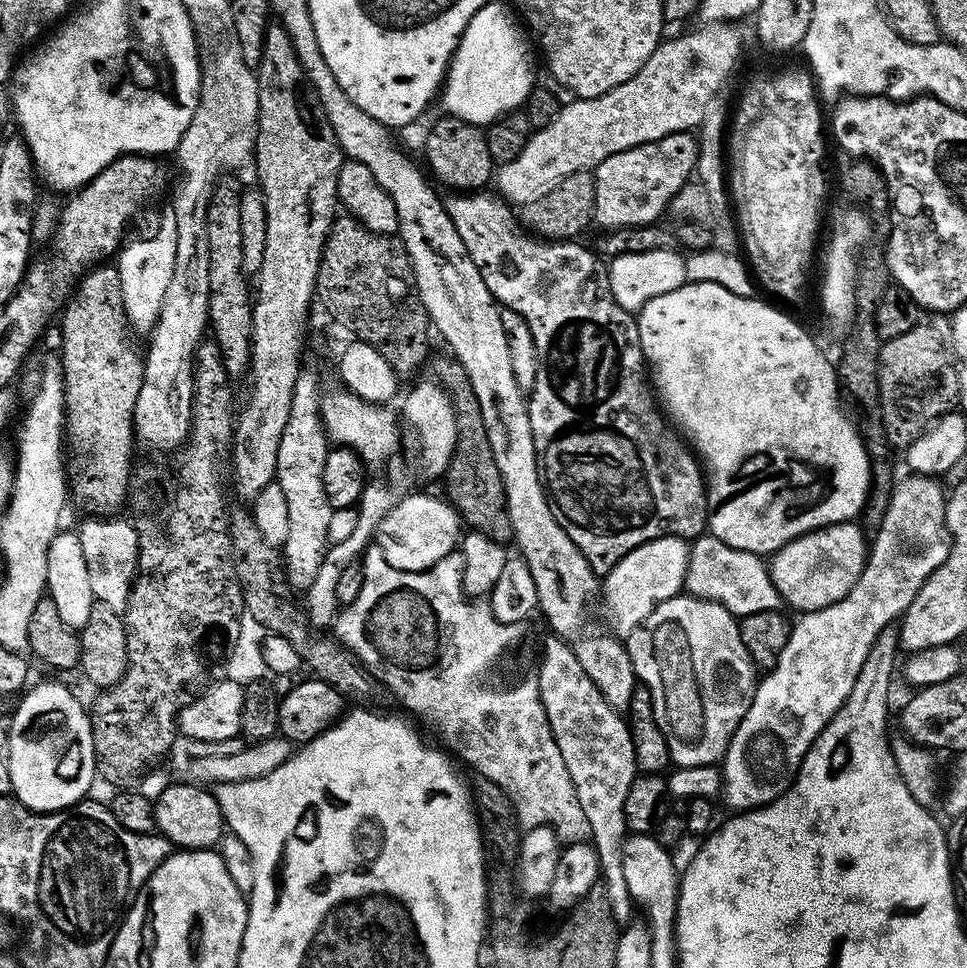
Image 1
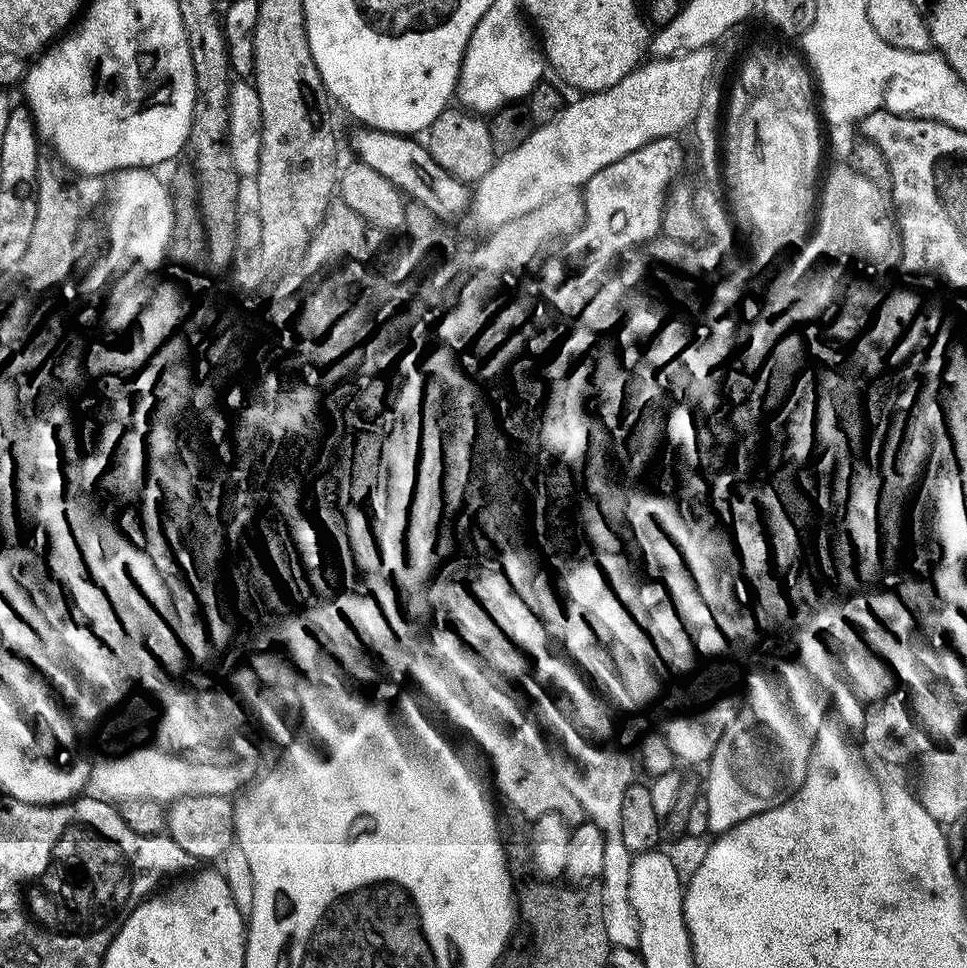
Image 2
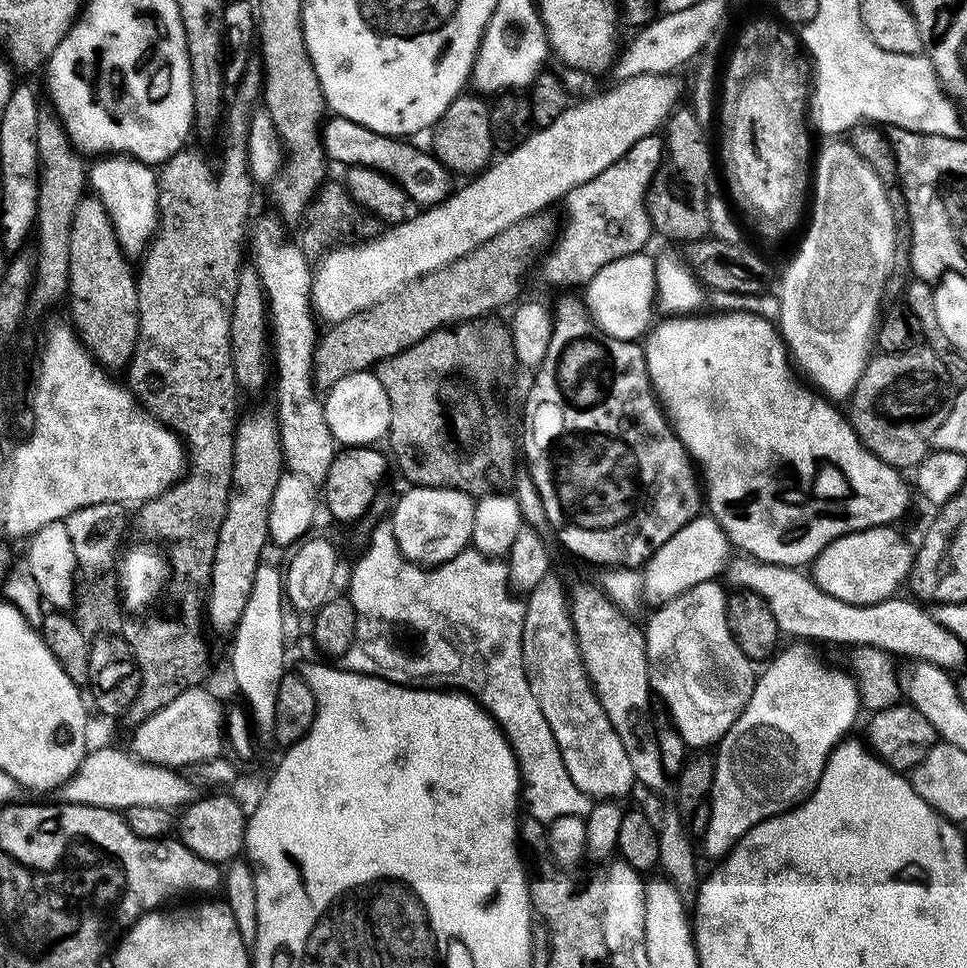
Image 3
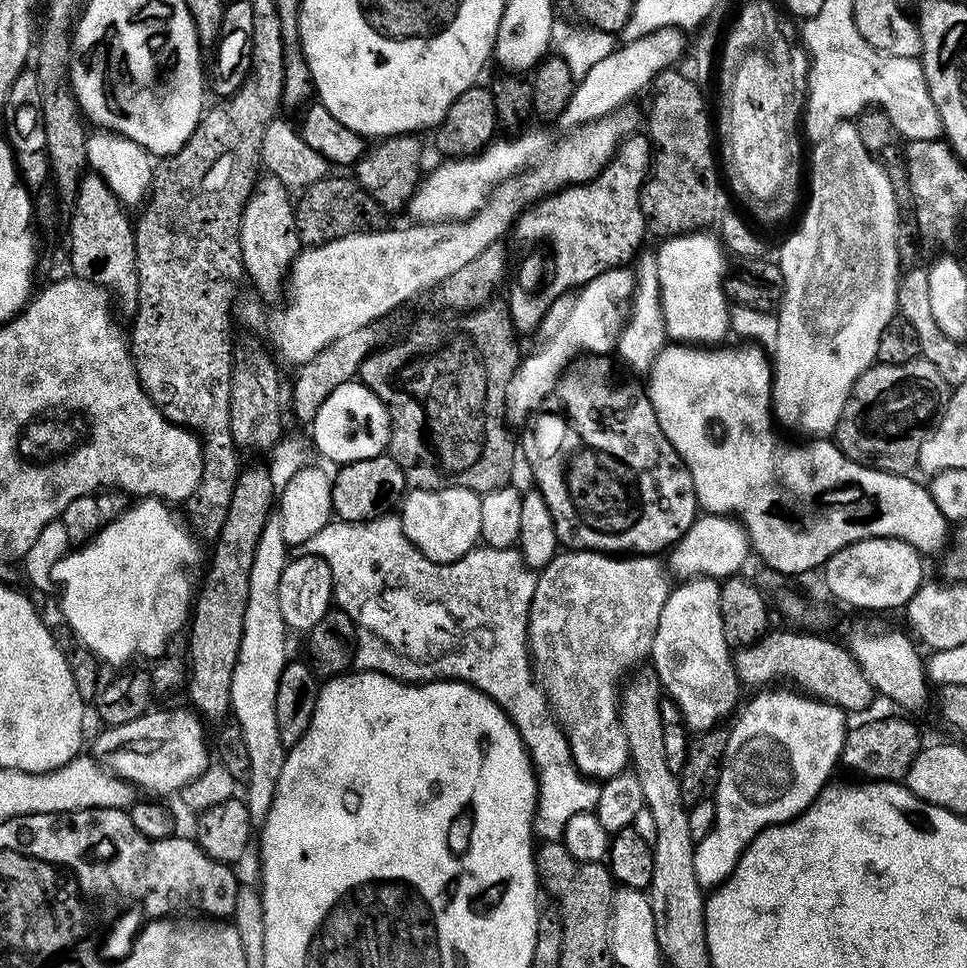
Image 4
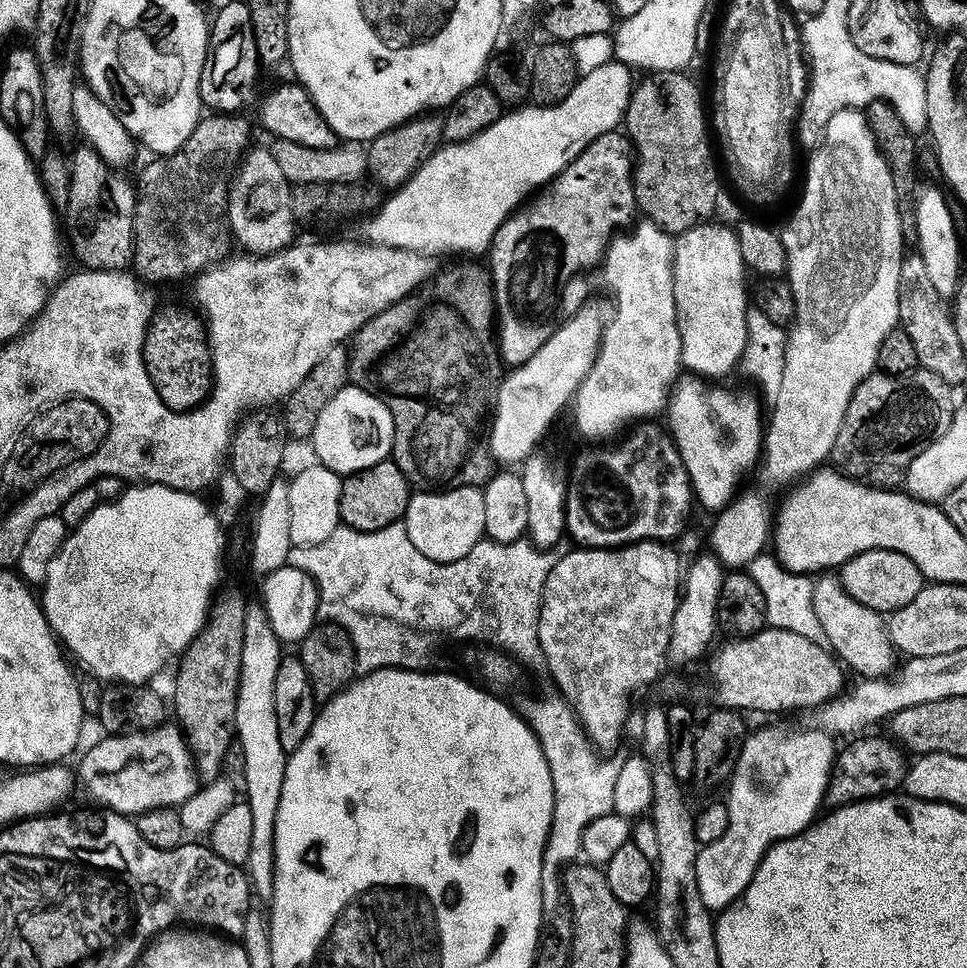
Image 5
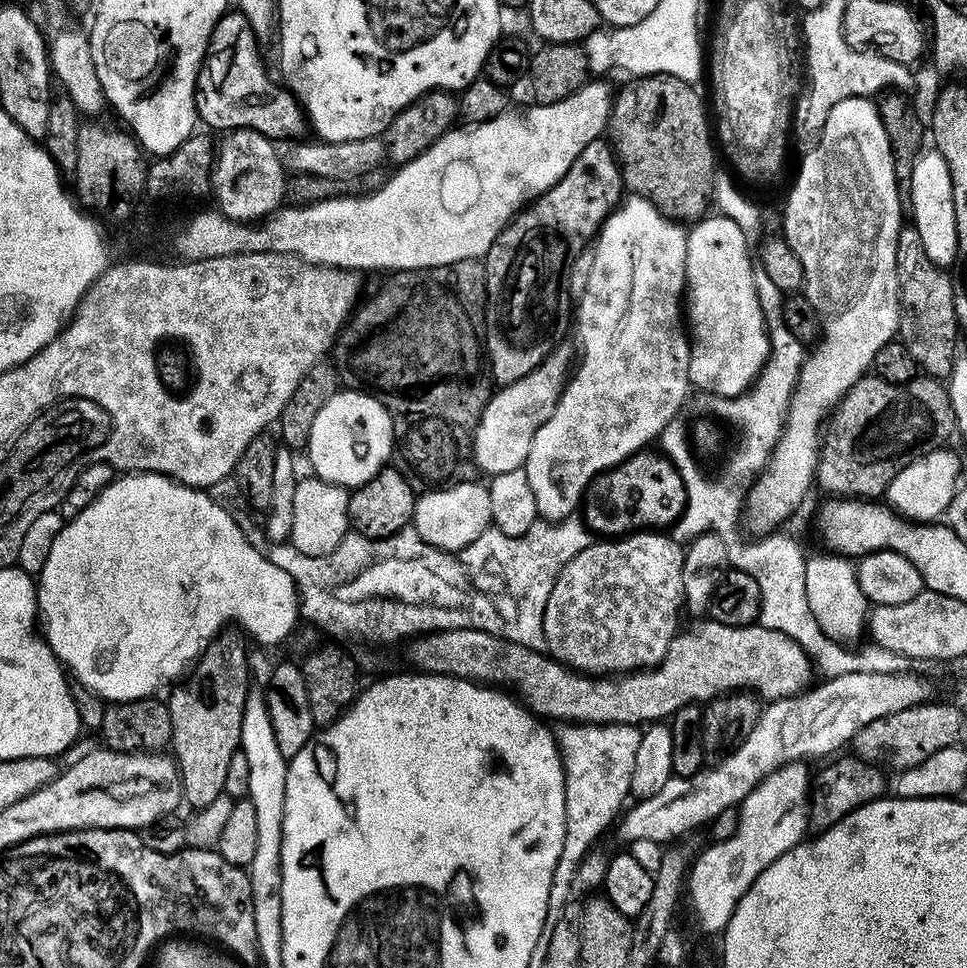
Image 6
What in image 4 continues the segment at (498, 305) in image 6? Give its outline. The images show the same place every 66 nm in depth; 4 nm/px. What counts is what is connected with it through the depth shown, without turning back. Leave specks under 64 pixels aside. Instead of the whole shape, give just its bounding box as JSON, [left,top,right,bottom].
[506,135,652,333]

